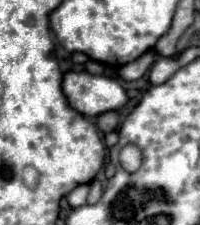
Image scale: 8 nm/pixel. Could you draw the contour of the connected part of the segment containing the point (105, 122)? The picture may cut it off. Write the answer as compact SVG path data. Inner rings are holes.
M107 111L103 115L97 117L97 125L103 133L109 133L109 131L115 131L117 125L119 125L119 113L117 111Z

